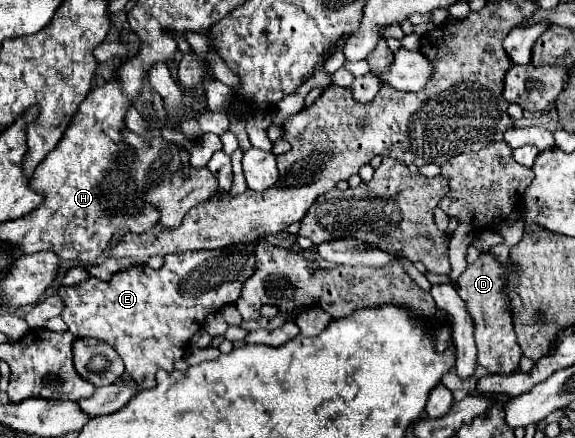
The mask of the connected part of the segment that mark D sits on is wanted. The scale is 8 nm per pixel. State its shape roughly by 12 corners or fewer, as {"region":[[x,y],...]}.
{"region":[[492,253],[456,281],[474,321],[478,365],[512,375],[516,343],[506,279]]}

